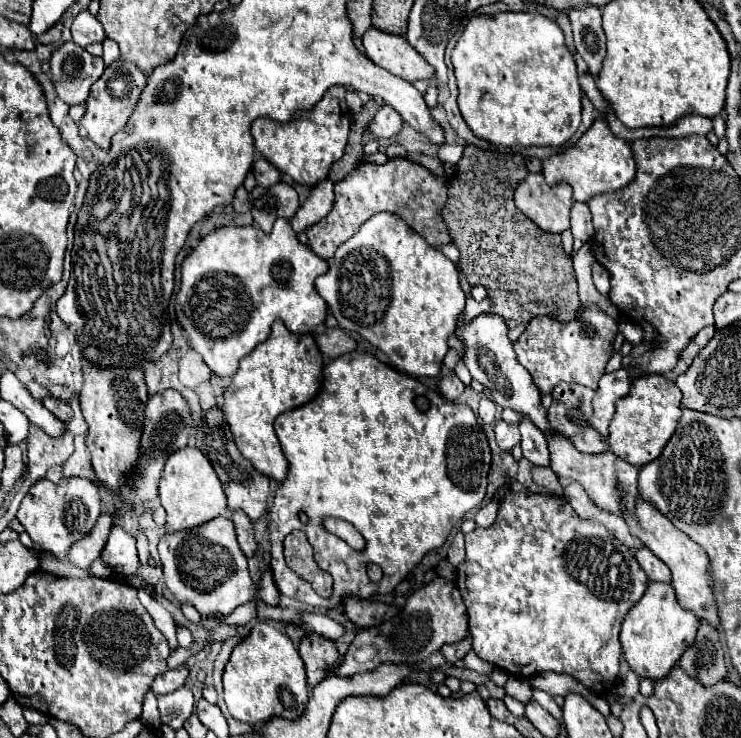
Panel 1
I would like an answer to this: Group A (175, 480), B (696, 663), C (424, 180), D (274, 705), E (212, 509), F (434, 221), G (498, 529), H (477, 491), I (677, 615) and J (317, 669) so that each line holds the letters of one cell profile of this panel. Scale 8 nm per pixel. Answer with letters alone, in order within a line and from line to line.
A E
B
C F
D
G
H
I
J

